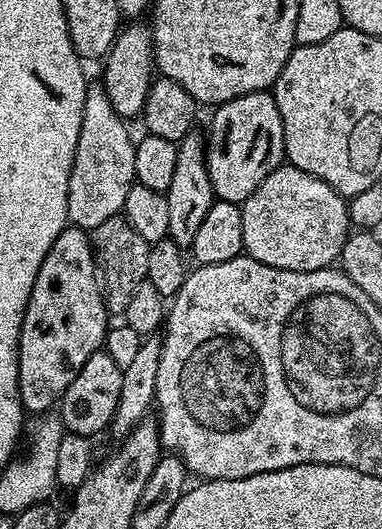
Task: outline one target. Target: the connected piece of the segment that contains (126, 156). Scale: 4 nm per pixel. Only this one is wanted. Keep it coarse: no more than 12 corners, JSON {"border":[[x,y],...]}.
{"border":[[91,84],[67,189],[71,226],[123,210],[136,143]]}

